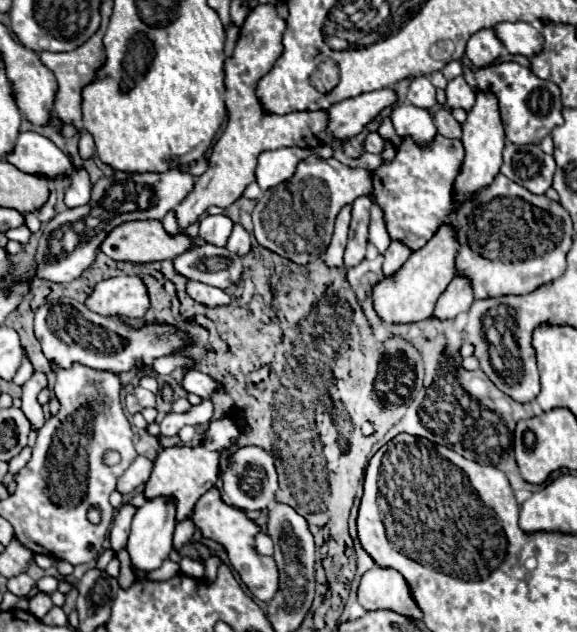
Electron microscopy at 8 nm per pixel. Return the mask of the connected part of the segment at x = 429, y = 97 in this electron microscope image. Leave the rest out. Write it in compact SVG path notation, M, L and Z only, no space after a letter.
M414 77L410 81L408 101L422 109L430 109L436 105L436 89L428 77Z

